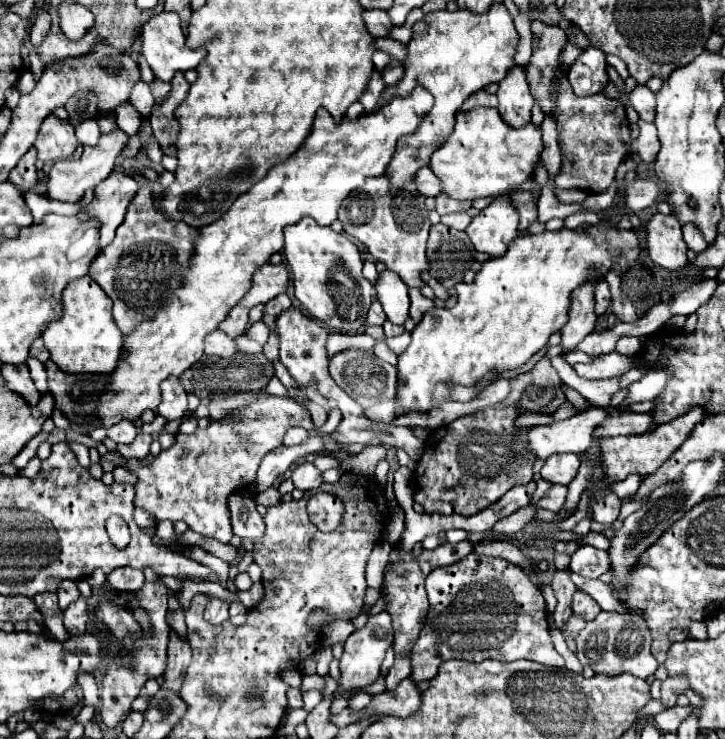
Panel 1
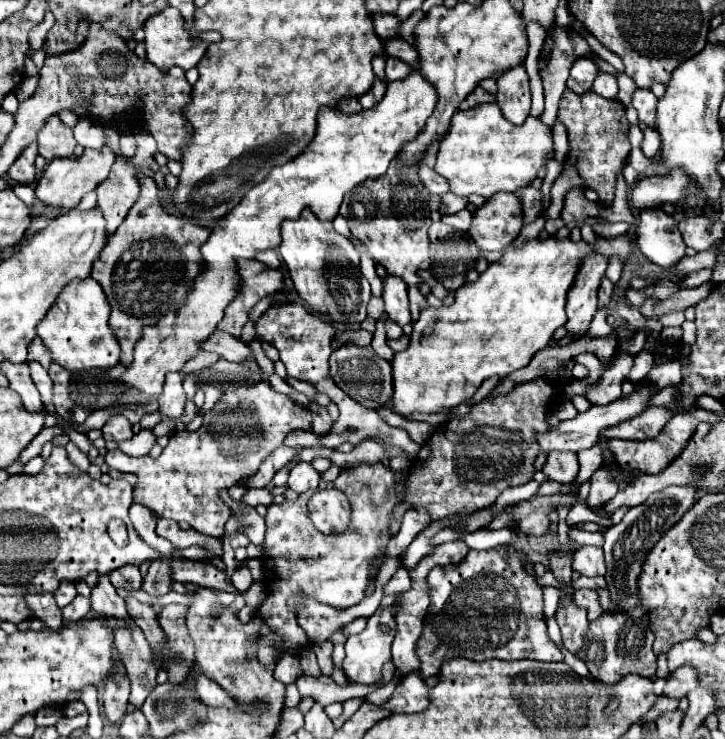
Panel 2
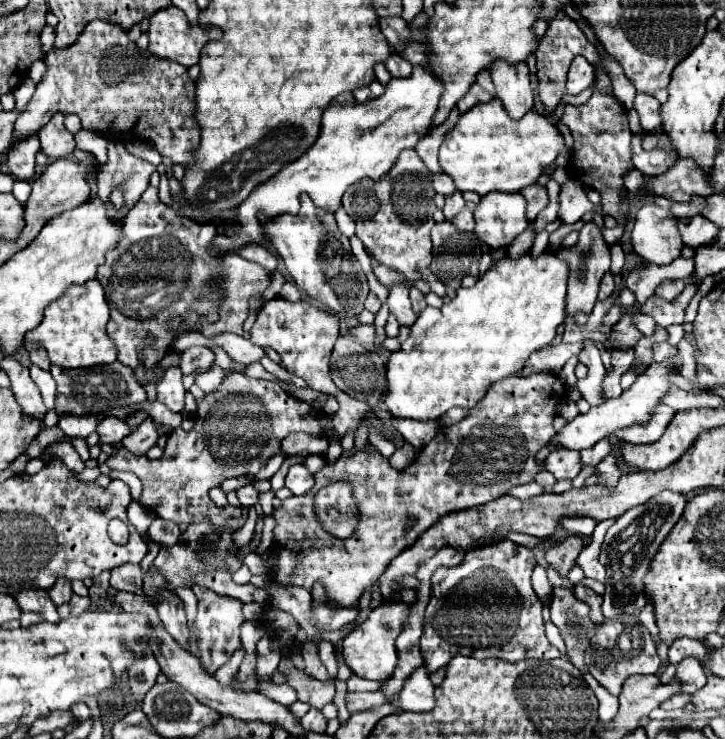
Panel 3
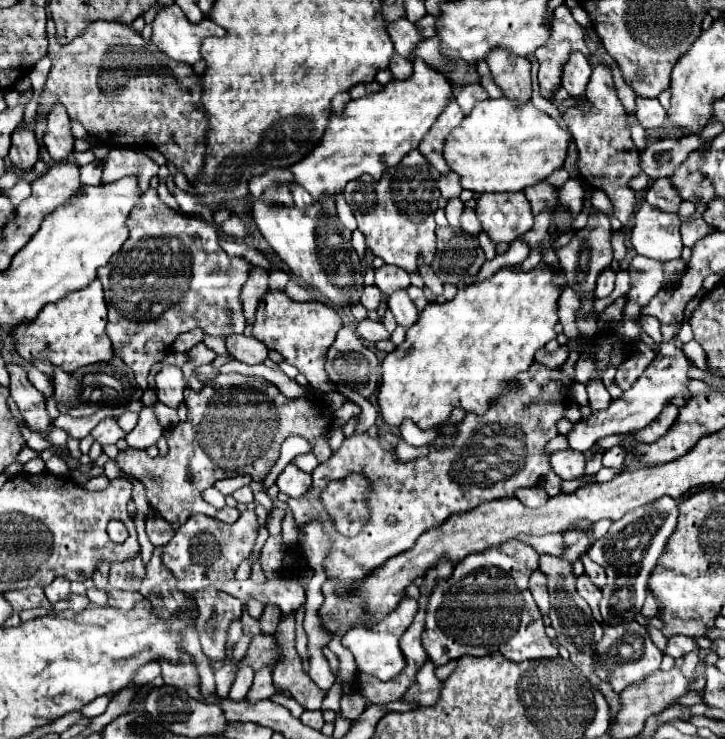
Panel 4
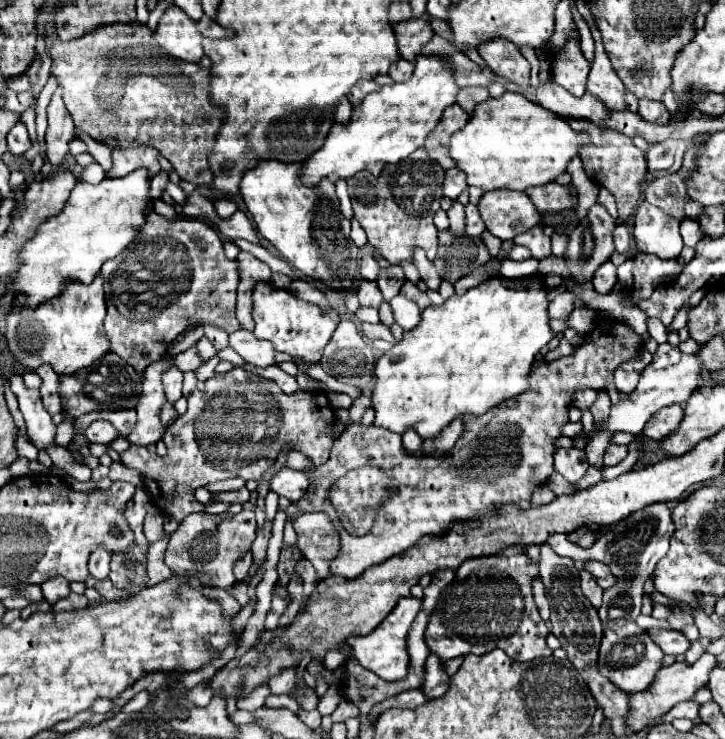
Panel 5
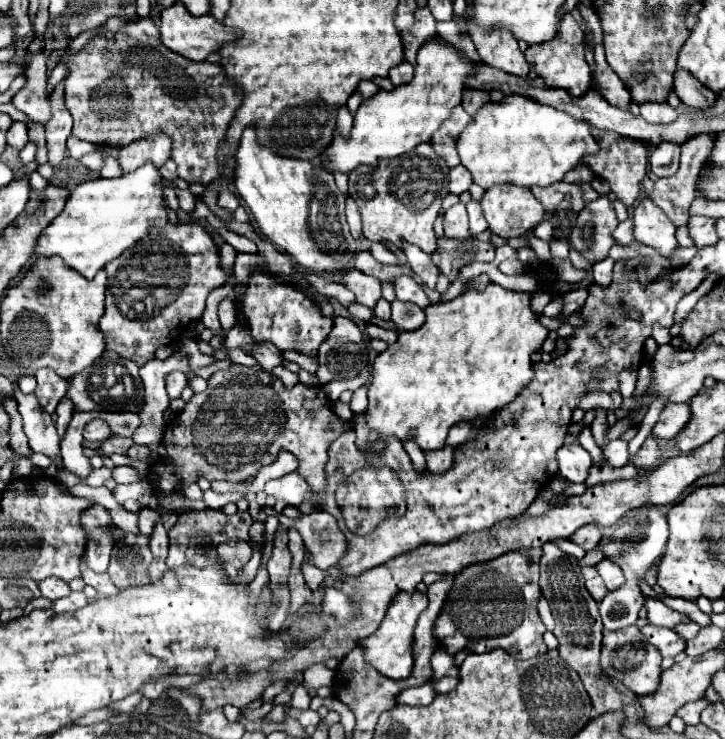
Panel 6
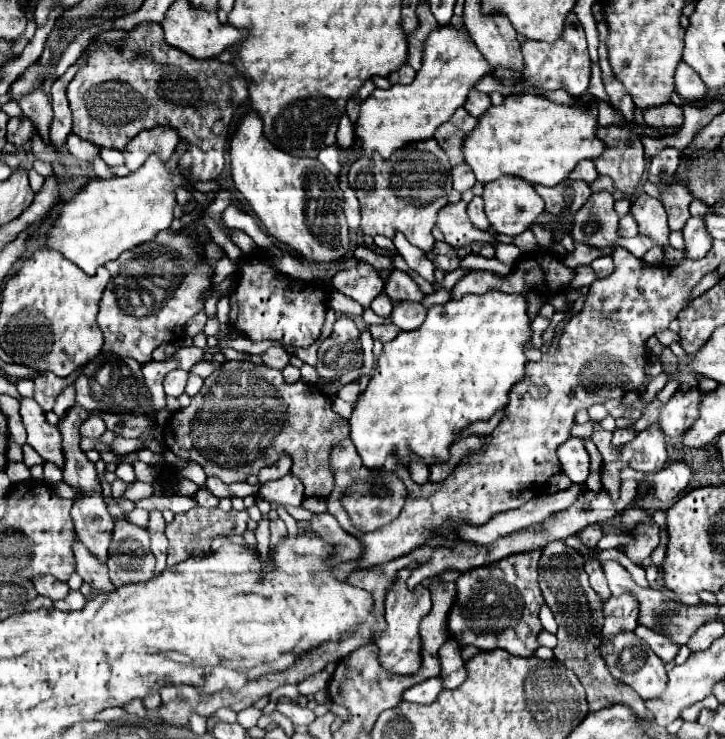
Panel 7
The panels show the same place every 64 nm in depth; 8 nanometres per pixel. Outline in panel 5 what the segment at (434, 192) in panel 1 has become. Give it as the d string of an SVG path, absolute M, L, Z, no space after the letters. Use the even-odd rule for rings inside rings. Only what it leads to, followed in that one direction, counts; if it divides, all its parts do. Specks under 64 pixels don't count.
M452 168L446 172L446 180L444 180L444 196L448 198L458 198L464 190L468 188L466 176L464 172L460 172L460 168Z

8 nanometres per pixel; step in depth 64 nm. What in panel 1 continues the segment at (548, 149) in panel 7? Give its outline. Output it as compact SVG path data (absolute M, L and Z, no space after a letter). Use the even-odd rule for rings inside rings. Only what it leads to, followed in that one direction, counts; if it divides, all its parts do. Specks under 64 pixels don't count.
M474 108L472 112L456 114L452 136L436 148L428 166L442 180L442 192L458 200L474 200L480 196L500 196L528 182L540 164L542 150L540 126L530 122L524 128L512 128L504 124L496 108Z

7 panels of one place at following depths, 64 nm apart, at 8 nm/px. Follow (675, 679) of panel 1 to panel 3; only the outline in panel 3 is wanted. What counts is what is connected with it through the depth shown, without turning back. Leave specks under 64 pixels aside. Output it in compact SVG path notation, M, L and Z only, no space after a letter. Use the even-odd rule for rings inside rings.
M684 658L676 668L676 678L682 682L684 692L698 692L706 684L706 674L696 658Z

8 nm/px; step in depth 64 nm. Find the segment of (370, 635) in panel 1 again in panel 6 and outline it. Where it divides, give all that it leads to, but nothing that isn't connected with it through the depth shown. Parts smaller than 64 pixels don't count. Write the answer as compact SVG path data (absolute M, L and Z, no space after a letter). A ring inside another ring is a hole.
M414 592L412 594L416 604L394 604L394 598L388 606L388 612L384 616L384 620L380 628L368 636L362 638L358 644L366 648L366 660L384 676L400 680L400 678L408 678L412 674L412 664L414 664L414 652L412 652L412 640L414 640L414 626L418 622L418 616L428 608L428 596L422 592Z

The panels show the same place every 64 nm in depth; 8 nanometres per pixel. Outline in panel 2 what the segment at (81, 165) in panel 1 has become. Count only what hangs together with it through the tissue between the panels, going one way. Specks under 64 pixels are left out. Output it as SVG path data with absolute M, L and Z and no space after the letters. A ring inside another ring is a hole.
M104 146L102 150L84 150L84 156L80 156L80 158L52 160L46 166L46 170L44 170L44 174L38 180L38 186L36 186L36 198L42 200L42 204L46 206L46 212L40 214L40 216L36 216L36 214L32 216L32 222L30 222L28 230L26 230L26 234L34 234L34 232L42 230L58 214L76 208L86 192L94 190L102 180L106 180L106 176L110 174L112 162L114 162L114 154L112 154L112 150L108 146Z

